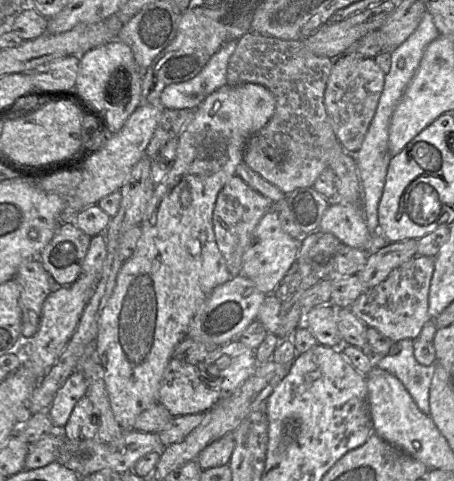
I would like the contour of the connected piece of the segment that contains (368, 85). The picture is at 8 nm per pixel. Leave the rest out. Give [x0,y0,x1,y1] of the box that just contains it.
[324,53,385,154]

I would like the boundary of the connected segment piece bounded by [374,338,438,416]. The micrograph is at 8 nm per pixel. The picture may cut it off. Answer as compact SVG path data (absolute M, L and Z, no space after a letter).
M413 340L401 341L401 350L397 355L385 355L374 366L394 375L405 387L418 409L430 415L429 390L432 377L438 363L423 366L414 356Z

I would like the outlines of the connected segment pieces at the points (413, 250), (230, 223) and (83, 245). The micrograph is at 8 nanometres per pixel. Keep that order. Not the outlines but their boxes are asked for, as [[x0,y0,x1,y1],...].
[[356,239,418,288],[213,175,273,275],[37,222,90,286]]

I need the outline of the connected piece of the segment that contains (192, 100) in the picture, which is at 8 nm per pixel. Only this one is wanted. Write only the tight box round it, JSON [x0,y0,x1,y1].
[160,40,238,109]

